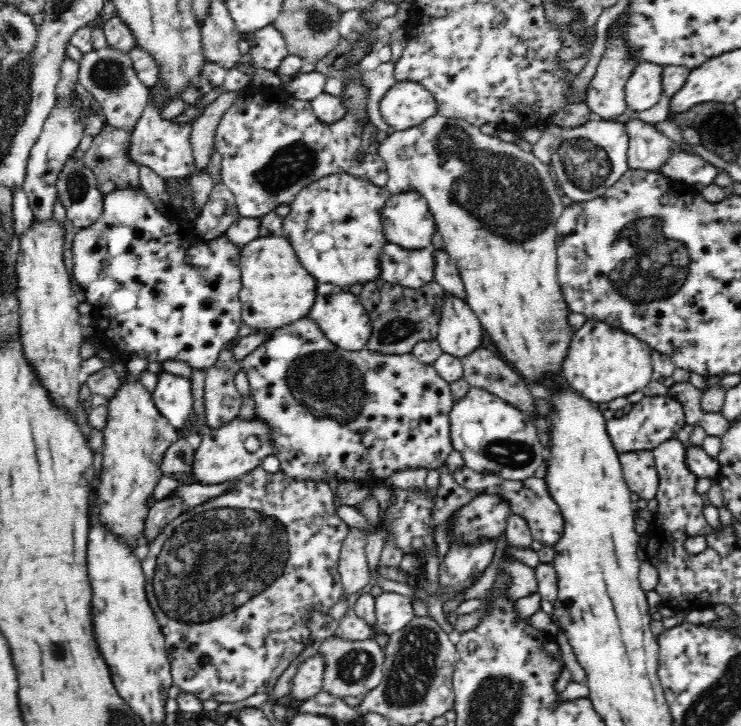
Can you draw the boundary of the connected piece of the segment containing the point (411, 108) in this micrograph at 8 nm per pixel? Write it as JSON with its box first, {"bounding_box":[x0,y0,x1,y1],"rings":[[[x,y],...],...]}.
{"bounding_box":[380,82,439,131],"rings":[[[397,82],[380,102],[381,115],[392,131],[422,124],[439,114],[437,107],[434,95],[414,82]]]}

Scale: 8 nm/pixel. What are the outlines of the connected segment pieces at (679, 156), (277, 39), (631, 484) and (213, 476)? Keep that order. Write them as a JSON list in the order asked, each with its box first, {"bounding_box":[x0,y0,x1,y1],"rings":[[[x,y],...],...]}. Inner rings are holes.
[{"bounding_box":[658,150,720,186],"rings":[[[685,150],[672,154],[672,158],[666,162],[666,166],[662,166],[658,171],[664,176],[682,180],[686,185],[693,186],[696,182],[710,186],[715,176],[720,174],[720,170],[709,162],[705,162],[701,156],[694,156]]]},{"bounding_box":[249,24,289,73],"rings":[[[273,24],[254,32],[249,43],[249,54],[258,69],[278,73],[282,60],[289,56],[284,38]]]},{"bounding_box":[619,450,659,501],"rings":[[[651,450],[638,452],[619,453],[619,459],[622,465],[623,477],[627,487],[635,492],[639,499],[650,501],[655,498],[657,488],[659,487],[659,474],[655,465],[655,458]]]},{"bounding_box":[192,416,274,484],"rings":[[[234,416],[230,422],[222,423],[222,426],[218,428],[207,428],[201,434],[201,442],[195,450],[192,463],[192,476],[196,478],[196,483],[202,484],[220,484],[226,480],[235,481],[247,475],[253,468],[260,466],[262,460],[270,454],[274,454],[271,428],[257,416],[252,416],[252,418]],[[250,436],[256,436],[259,440],[259,448],[255,452],[248,451],[244,445],[244,441]]]}]

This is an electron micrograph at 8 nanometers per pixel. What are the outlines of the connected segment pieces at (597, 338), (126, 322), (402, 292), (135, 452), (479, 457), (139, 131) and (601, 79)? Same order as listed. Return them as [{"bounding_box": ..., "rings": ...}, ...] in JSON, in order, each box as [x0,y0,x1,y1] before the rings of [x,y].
[{"bounding_box":[561,319,656,404],"rings":[[[589,319],[578,330],[573,331],[568,354],[561,366],[561,376],[584,398],[598,404],[610,402],[615,398],[627,397],[637,390],[642,390],[656,376],[651,359],[652,351],[648,343],[608,324],[604,319]]]},{"bounding_box":[72,189,243,372],"rings":[[[116,189],[105,195],[103,200],[102,214],[96,219],[94,224],[86,228],[76,230],[72,240],[72,280],[79,293],[82,301],[93,307],[93,318],[95,324],[94,337],[101,339],[108,344],[113,350],[122,350],[128,352],[130,356],[136,355],[147,362],[164,362],[182,361],[193,369],[203,370],[206,372],[211,369],[218,360],[218,354],[238,334],[243,318],[241,317],[242,304],[239,300],[240,286],[240,250],[241,247],[230,242],[228,237],[218,237],[217,239],[201,240],[197,239],[191,232],[191,223],[185,222],[180,217],[166,217],[154,207],[154,204],[148,200],[142,189]]]},{"bounding_box":[358,278,447,355],"rings":[[[380,278],[364,283],[358,297],[368,311],[372,325],[371,337],[365,348],[385,355],[408,354],[419,342],[436,339],[442,306],[447,296],[435,280],[412,289],[393,285]]]},{"bounding_box":[96,378,180,554],"rings":[[[127,378],[107,402],[108,422],[103,432],[102,468],[96,491],[99,496],[98,520],[107,532],[112,532],[137,554],[139,538],[146,530],[146,518],[150,512],[150,497],[159,480],[164,476],[161,462],[169,446],[180,438],[168,419],[156,409],[156,405],[144,386],[136,378]]]},{"bounding_box":[449,387,548,480],"rings":[[[470,387],[463,399],[453,403],[449,419],[453,448],[461,452],[465,465],[476,472],[492,473],[504,480],[526,480],[534,477],[536,470],[546,461],[548,448],[540,443],[536,427],[527,414],[484,389]]]},{"bounding_box":[128,87,225,178],"rings":[[[223,87],[214,88],[205,96],[197,100],[192,107],[196,114],[188,122],[175,122],[165,119],[150,102],[147,104],[141,117],[135,124],[135,129],[128,140],[129,160],[138,167],[145,166],[162,178],[184,178],[192,175],[195,170],[195,159],[191,147],[191,130],[193,122],[202,114],[203,110],[210,104],[217,103],[219,97],[225,93]]]},{"bounding_box":[584,10,644,120],"rings":[[[625,10],[618,16],[614,24],[608,29],[608,36],[605,43],[605,52],[600,60],[600,64],[596,70],[592,82],[588,88],[587,97],[584,103],[591,112],[598,114],[604,120],[616,118],[620,114],[626,112],[627,103],[625,102],[625,85],[632,73],[636,72],[636,68],[644,63],[640,59],[638,51],[632,51],[626,43],[624,32],[628,28],[628,19],[625,18]]]}]

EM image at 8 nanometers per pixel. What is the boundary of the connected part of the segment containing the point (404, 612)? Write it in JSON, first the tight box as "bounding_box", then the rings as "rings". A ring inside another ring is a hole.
{"bounding_box":[375,592,415,636],"rings":[[[396,592],[375,596],[375,605],[376,629],[387,636],[404,628],[415,617],[410,598]]]}

